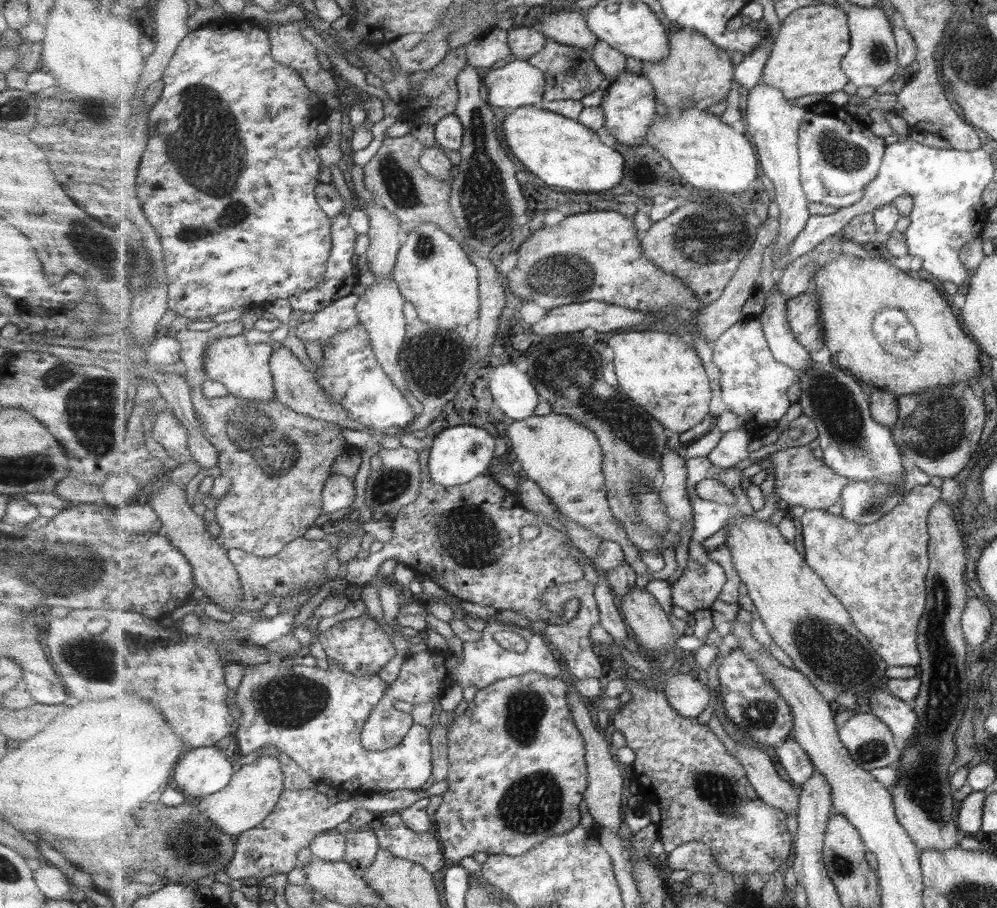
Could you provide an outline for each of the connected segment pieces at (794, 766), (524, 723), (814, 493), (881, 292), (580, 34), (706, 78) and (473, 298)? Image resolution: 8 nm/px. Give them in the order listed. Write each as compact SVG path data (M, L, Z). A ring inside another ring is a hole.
M787 739L776 747L776 756L790 780L799 787L815 774L815 765L808 752L797 742Z
M528 673L521 677L513 677L498 681L497 683L479 689L473 702L468 705L467 711L462 716L453 718L448 727L449 748L449 775L447 775L448 789L441 794L442 802L434 814L435 830L445 851L445 857L454 864L458 864L467 856L473 856L477 852L485 852L488 855L509 854L521 856L533 850L537 844L545 842L557 834L565 834L579 826L581 822L581 802L584 800L585 791L588 788L588 760L586 758L586 744L580 728L573 721L573 709L569 705L569 685L562 679L551 679L547 676Z
M808 445L791 446L775 452L764 462L767 472L775 474L773 492L784 507L802 506L805 510L826 510L841 499L850 480L835 473L823 459L817 460Z
M841 253L815 271L813 283L819 290L821 318L825 342L836 363L872 388L870 409L877 422L889 429L897 424L900 411L898 397L939 387L977 380L981 374L979 344L961 328L955 310L933 282L909 276L904 264L888 261L885 256L871 255L867 259Z
M546 10L543 19L534 26L559 44L583 50L591 51L600 40L597 34L589 28L583 14L577 11Z
M689 28L671 30L669 40L671 53L664 62L642 62L641 73L652 81L657 99L671 110L685 109L703 98L712 97L715 102L726 99L735 81L735 64L731 62L729 51Z
M421 223L405 235L394 276L404 298L417 307L418 317L433 328L439 327L455 331L457 326L466 326L471 324L475 318L479 318L482 305L480 300L480 269L469 256L469 253L465 251L463 245L435 223Z

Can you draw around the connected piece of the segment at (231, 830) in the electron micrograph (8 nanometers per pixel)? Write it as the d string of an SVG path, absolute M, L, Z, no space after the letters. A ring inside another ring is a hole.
M263 755L253 763L241 766L227 788L217 794L200 798L197 805L219 830L237 837L264 822L272 814L284 790L285 774L282 762L277 757Z

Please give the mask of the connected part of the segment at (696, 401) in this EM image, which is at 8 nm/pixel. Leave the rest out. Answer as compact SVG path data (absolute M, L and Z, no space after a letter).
M651 330L621 332L621 334L615 334L609 342L609 346L615 348L615 366L617 366L615 372L619 374L619 382L623 386L623 390L627 392L629 398L633 398L649 414L653 414L653 418L657 418L657 421L669 433L688 432L691 428L703 423L710 412L711 398L715 396L709 376L705 372L705 366L699 358L697 350L689 342L677 334Z

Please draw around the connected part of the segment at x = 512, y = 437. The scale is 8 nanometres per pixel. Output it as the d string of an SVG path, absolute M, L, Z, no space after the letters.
M553 412L546 416L533 415L526 420L515 421L515 424L509 425L506 435L511 442L513 457L523 468L524 478L537 482L569 520L579 522L580 526L603 541L617 542L637 574L650 576L652 571L645 566L641 550L628 538L624 524L617 524L618 518L609 505L604 474L606 457L595 432L571 420L569 416Z

